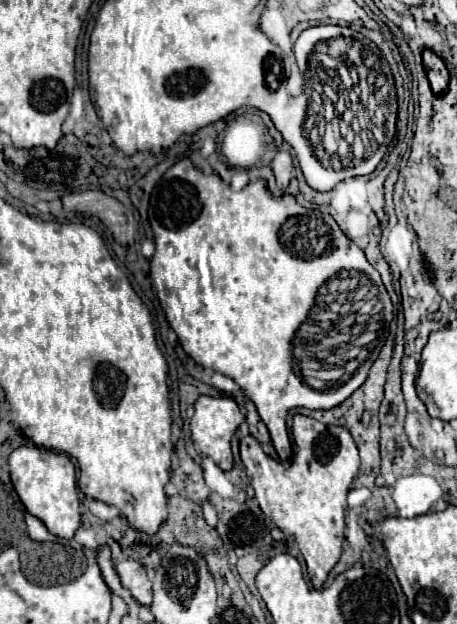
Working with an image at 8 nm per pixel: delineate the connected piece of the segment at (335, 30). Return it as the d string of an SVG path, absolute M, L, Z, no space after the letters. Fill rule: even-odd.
M322 25L307 28L299 34L295 46L293 46L293 54L297 58L297 66L301 72L309 66L309 57L313 52L313 44L321 42L321 40L329 40L337 37L355 38L355 32L347 26L339 25Z

